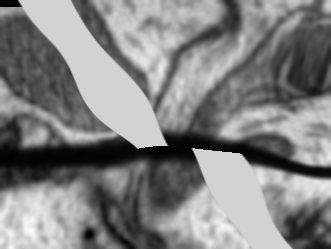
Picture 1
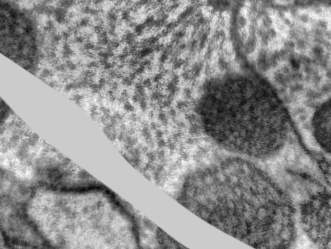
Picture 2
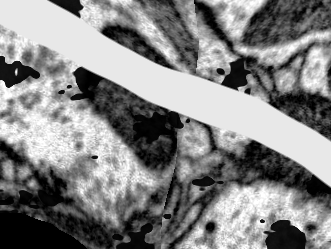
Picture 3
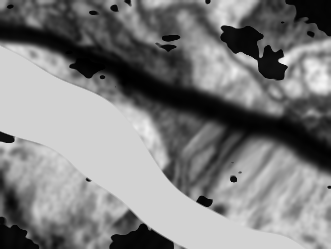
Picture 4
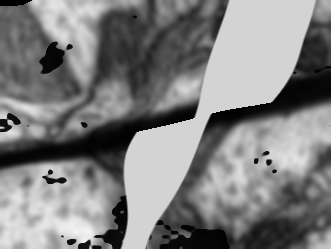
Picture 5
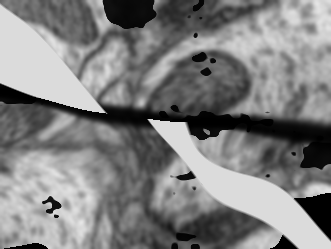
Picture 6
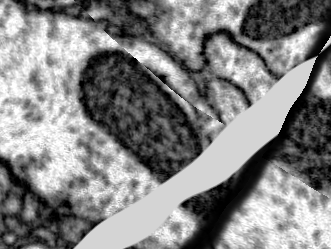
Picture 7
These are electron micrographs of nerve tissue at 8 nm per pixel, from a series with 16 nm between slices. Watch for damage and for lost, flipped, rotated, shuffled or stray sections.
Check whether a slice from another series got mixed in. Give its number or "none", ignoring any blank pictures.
2

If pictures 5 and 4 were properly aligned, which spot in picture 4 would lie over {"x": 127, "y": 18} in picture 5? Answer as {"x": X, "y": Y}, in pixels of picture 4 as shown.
{"x": 165, "y": 18}

